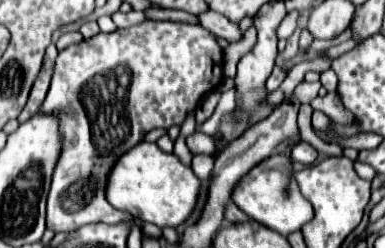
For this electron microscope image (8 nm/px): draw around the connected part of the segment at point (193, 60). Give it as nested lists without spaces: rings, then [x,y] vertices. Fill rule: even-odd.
[[[143,20],[141,24],[119,28],[115,32],[99,32],[93,38],[85,38],[79,44],[67,46],[59,52],[55,60],[55,70],[51,78],[51,88],[41,106],[41,112],[53,112],[61,120],[63,134],[63,152],[57,162],[49,198],[47,198],[47,228],[53,232],[71,232],[89,222],[107,222],[115,224],[121,220],[131,220],[127,212],[115,210],[105,200],[107,174],[121,154],[131,150],[143,140],[153,128],[171,128],[183,124],[189,110],[195,110],[203,94],[215,90],[223,80],[223,50],[217,44],[213,32],[205,30],[199,24],[171,22],[171,20]],[[83,94],[89,98],[105,100],[109,108],[99,114],[99,122],[87,114],[83,106]]]

